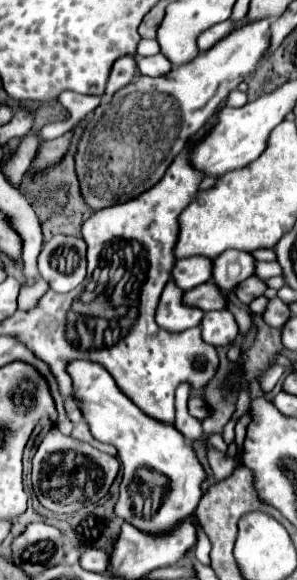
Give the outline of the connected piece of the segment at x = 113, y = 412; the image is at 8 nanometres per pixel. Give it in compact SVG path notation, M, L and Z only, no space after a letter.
M75 360L69 364L69 374L73 378L73 388L75 388L75 400L85 414L91 434L107 444L113 444L117 448L117 458L123 466L123 480L119 488L119 502L115 504L115 512L131 524L137 524L137 528L145 532L167 532L171 530L179 520L185 516L193 514L197 504L201 502L201 486L207 478L207 472L203 464L199 462L195 450L191 444L185 442L181 432L167 422L155 420L141 412L115 384L113 376L99 364L95 362L85 362L85 360Z

